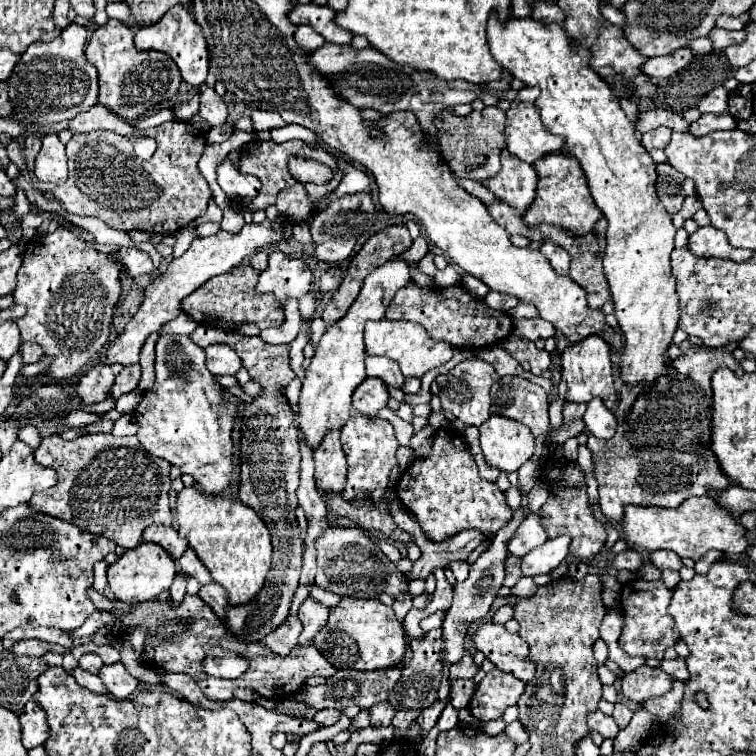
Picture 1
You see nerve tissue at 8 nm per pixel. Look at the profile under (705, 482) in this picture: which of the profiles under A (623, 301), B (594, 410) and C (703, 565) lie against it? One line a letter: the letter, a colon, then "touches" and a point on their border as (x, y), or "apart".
A: touches (662, 376)
B: touches (605, 439)
C: apart

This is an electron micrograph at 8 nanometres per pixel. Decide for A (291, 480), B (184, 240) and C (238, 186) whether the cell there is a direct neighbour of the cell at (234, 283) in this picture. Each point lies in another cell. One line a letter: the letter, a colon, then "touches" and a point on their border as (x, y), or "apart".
A: touches (219, 328)
B: apart
C: apart

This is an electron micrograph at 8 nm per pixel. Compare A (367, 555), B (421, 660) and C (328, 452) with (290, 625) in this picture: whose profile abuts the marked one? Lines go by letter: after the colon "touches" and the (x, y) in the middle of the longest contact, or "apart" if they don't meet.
A: apart
B: apart
C: apart

